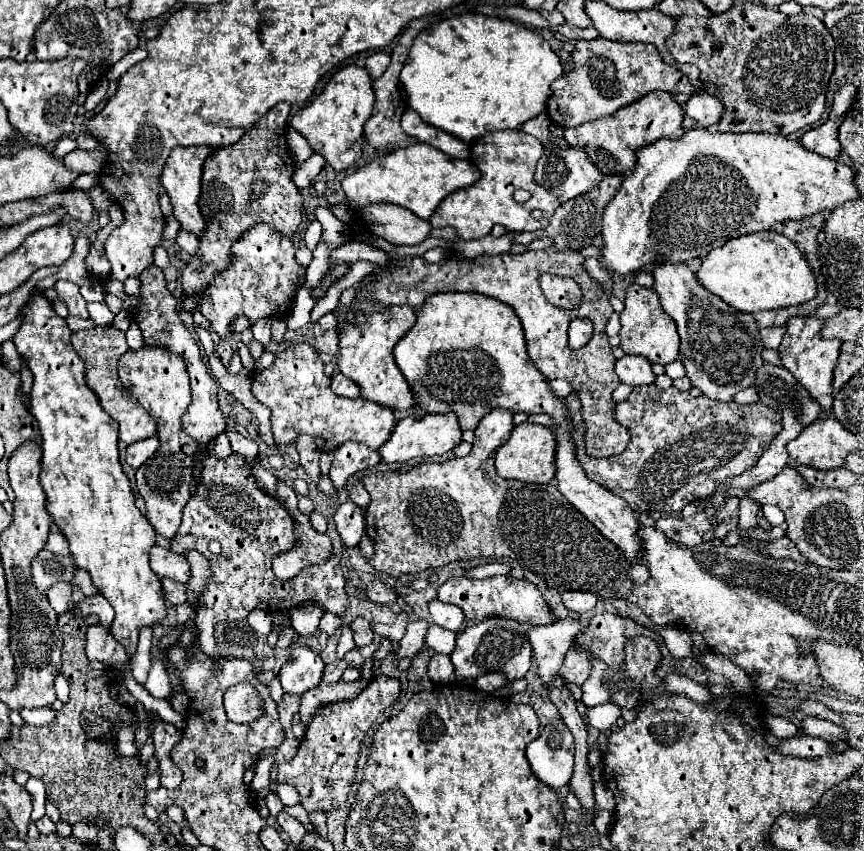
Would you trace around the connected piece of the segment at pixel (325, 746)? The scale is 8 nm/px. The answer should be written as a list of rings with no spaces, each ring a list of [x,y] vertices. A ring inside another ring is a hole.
[[[382,674],[372,678],[366,690],[358,694],[354,700],[324,704],[308,724],[304,740],[294,760],[278,766],[278,782],[292,784],[298,790],[300,802],[308,812],[330,812],[342,806],[348,798],[350,784],[354,780],[354,766],[358,760],[362,738],[376,722],[376,718],[384,712],[384,704],[392,704],[398,698],[398,694],[400,682]],[[390,696],[394,696],[394,700],[390,700]]]

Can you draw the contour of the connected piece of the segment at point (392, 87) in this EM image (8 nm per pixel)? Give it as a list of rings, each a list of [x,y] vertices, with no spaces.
[[[418,18],[418,20],[414,20],[414,22],[402,32],[402,36],[398,38],[398,44],[396,44],[394,50],[392,50],[392,56],[390,56],[392,60],[390,60],[388,70],[386,70],[380,78],[376,78],[376,80],[372,82],[376,102],[374,102],[372,116],[370,116],[370,118],[366,120],[366,124],[364,124],[364,134],[366,134],[368,142],[370,142],[374,148],[378,148],[378,150],[396,150],[396,148],[412,146],[412,144],[418,142],[416,138],[408,136],[408,134],[400,128],[400,118],[402,118],[402,114],[406,112],[406,102],[404,102],[402,92],[400,92],[400,88],[398,88],[398,76],[400,76],[400,70],[402,70],[402,66],[404,66],[404,62],[406,62],[406,58],[408,58],[408,50],[410,50],[410,46],[412,46],[416,34],[422,32],[422,28],[424,28],[426,24],[428,24],[428,18]]]

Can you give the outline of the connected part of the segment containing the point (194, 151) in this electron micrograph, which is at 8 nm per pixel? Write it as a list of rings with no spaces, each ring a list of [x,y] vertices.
[[[190,146],[190,148],[174,148],[166,166],[164,166],[164,172],[160,176],[160,182],[164,186],[164,190],[168,192],[170,196],[170,204],[174,208],[174,216],[176,220],[182,224],[184,230],[200,236],[200,232],[204,230],[206,222],[200,214],[200,208],[198,208],[198,196],[200,196],[200,176],[202,176],[202,164],[206,160],[206,156],[210,154],[212,150],[208,146]]]

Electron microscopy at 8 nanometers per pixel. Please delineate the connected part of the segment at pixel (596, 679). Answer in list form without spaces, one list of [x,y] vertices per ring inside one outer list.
[[[596,660],[594,664],[594,670],[592,670],[592,676],[582,684],[582,702],[586,704],[586,708],[592,708],[592,706],[598,706],[598,704],[604,704],[610,702],[612,698],[612,692],[602,684],[602,674],[604,674],[604,664]]]

